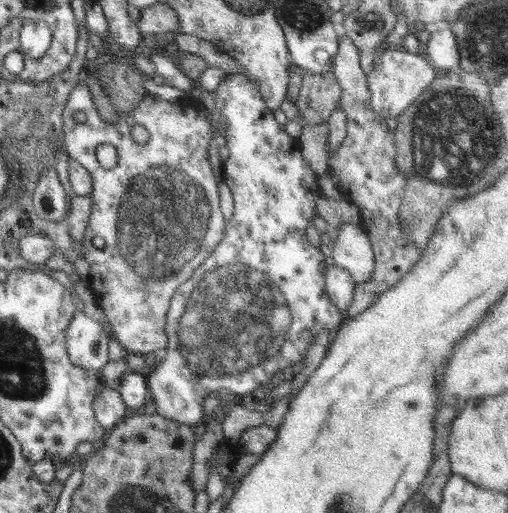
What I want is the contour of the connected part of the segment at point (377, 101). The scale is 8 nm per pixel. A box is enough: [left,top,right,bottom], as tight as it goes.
[366,47,435,119]

